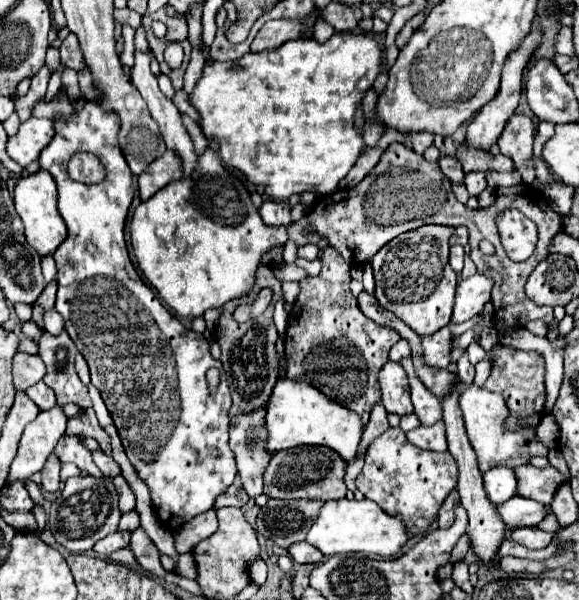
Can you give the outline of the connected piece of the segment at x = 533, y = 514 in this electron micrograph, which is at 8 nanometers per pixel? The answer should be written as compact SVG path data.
M512 497L510 501L498 505L498 513L502 515L502 521L514 529L520 525L538 525L550 509L546 505L538 505L538 501L530 501L526 497Z

